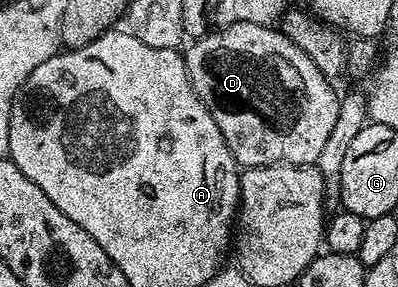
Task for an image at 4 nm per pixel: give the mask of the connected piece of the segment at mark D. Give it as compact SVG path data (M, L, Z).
M248 22L212 29L204 34L202 38L194 39L190 45L186 47L183 54L183 59L189 72L189 80L197 92L197 96L205 104L205 108L209 108L213 120L217 120L217 128L221 128L221 136L225 136L225 144L240 167L315 165L317 156L321 156L321 151L325 149L325 143L329 141L329 135L333 132L333 124L337 124L340 95L335 94L334 88L331 87L334 86L332 79L322 74L311 63L310 56L304 50L297 48L297 44L293 44L293 40L286 38L282 29L276 28L274 25L262 26L261 24L249 24Z

